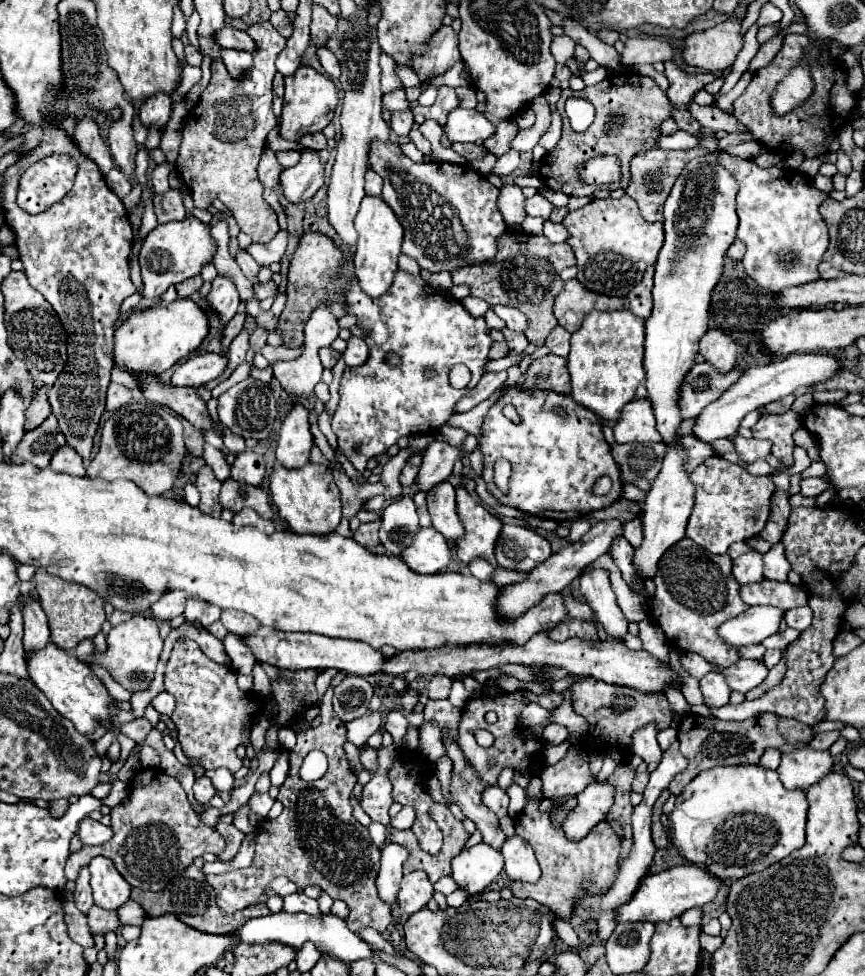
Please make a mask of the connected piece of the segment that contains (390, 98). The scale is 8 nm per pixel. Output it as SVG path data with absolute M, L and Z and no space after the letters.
M397 90L383 96L383 106L391 112L395 110L409 110L409 100L405 98L405 90Z

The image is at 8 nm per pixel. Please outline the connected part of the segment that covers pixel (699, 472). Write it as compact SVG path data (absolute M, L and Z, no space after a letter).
M719 456L707 458L691 474L695 484L695 506L687 524L687 536L713 554L725 554L733 542L760 534L769 519L769 504L775 492L771 476L751 476L745 468Z

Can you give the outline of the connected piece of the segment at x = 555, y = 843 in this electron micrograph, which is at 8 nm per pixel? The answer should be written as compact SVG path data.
M569 795L565 802L557 802L553 800L553 804L541 812L539 804L545 800L545 796L541 798L527 798L527 804L523 808L523 812L515 818L515 832L519 836L523 836L531 848L535 850L535 856L539 860L541 866L541 878L533 884L529 882L511 882L511 892L517 898L533 898L539 904L551 908L561 920L571 920L573 910L577 900L585 898L585 896L601 896L603 892L607 892L607 886L611 886L611 880L615 880L615 872L617 872L617 864L621 860L621 838L615 834L615 830L607 824L607 822L599 822L589 834L587 838L579 840L579 842L571 842L565 838L565 832L557 826L553 826L550 813L554 808L563 810L573 809L577 805L575 796Z

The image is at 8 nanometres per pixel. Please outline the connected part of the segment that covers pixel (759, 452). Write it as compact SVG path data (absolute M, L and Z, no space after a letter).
M735 436L733 438L737 456L745 462L755 462L757 458L765 458L771 454L771 442L769 440L757 440L757 438L743 438L743 436Z

